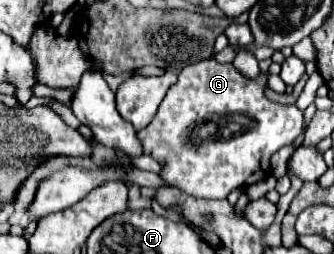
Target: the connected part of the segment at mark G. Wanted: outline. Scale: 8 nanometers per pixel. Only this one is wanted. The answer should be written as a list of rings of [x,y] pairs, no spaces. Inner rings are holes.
[[[209,58],[205,62],[197,62],[193,66],[185,66],[179,74],[177,84],[173,84],[163,98],[155,118],[139,130],[139,140],[143,144],[143,152],[159,162],[165,164],[165,170],[161,172],[161,178],[169,184],[177,186],[185,194],[191,194],[195,198],[209,198],[219,200],[227,198],[229,192],[247,188],[267,176],[271,172],[269,158],[285,144],[291,144],[295,138],[299,138],[303,128],[303,112],[295,104],[277,104],[271,102],[265,96],[267,88],[267,72],[261,72],[257,78],[243,76],[233,64],[219,64],[215,58]],[[205,118],[235,118],[235,132],[231,136],[221,138],[209,138],[209,142],[189,142],[189,130],[197,122],[205,122]]]

